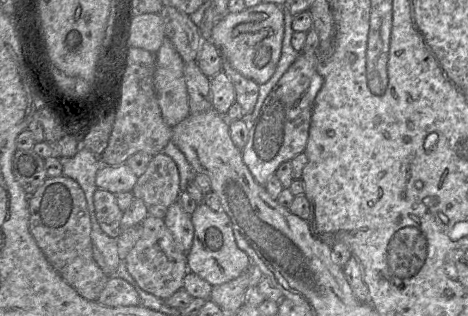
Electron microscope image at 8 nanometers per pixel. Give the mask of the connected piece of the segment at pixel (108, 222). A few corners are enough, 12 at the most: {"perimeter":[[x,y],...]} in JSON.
{"perimeter":[[96,189],[96,219],[111,238],[120,235],[123,212],[115,194]]}

